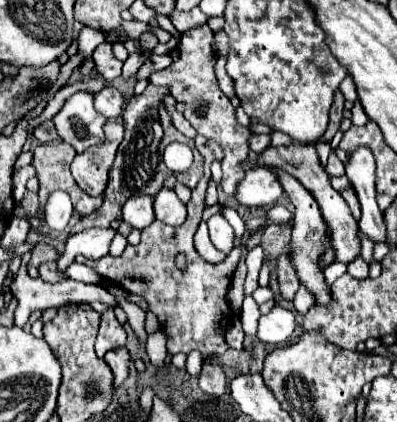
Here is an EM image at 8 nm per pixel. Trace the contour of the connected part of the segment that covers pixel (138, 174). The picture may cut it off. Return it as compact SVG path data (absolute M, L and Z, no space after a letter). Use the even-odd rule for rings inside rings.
M148 84L148 88L140 96L134 96L128 102L128 106L124 110L124 128L126 128L126 134L124 134L122 144L118 146L118 154L116 154L114 166L110 170L110 182L108 182L106 192L104 192L104 202L102 202L102 206L98 210L94 210L94 214L82 216L76 222L76 226L72 228L70 236L74 236L76 232L86 230L90 226L108 228L112 220L118 220L122 216L120 204L124 204L132 194L150 194L150 196L154 196L162 188L164 178L172 176L172 172L166 168L166 164L162 160L162 152L164 152L164 148L170 142L184 142L184 144L188 144L194 150L194 162L190 166L190 172L186 174L188 188L194 188L198 184L198 180L202 178L202 166L204 166L202 156L196 152L194 142L190 138L182 136L174 128L174 124L170 122L170 116L166 112L166 108L162 106L162 96L164 94L168 94L168 90L158 88L154 84Z

